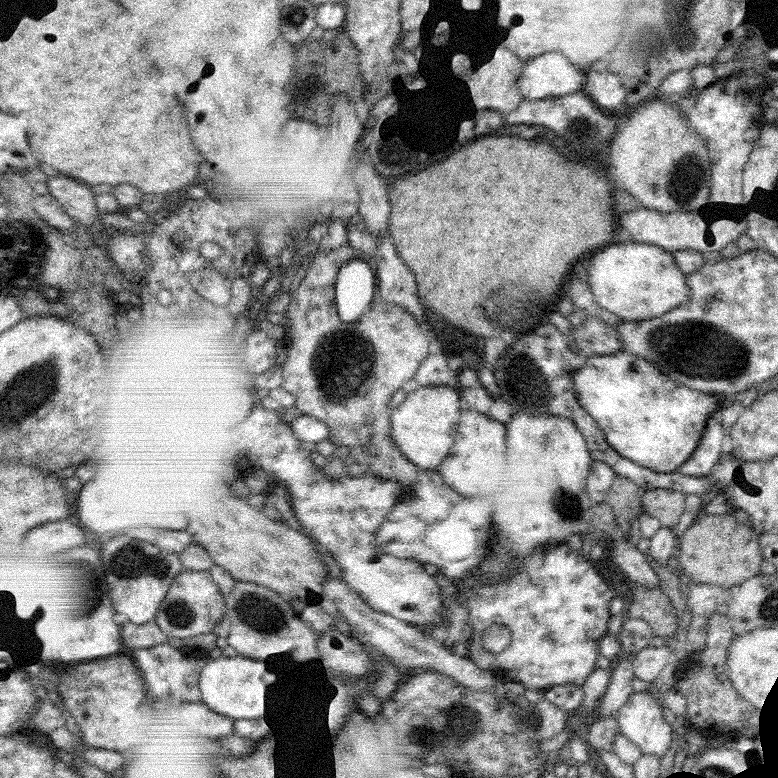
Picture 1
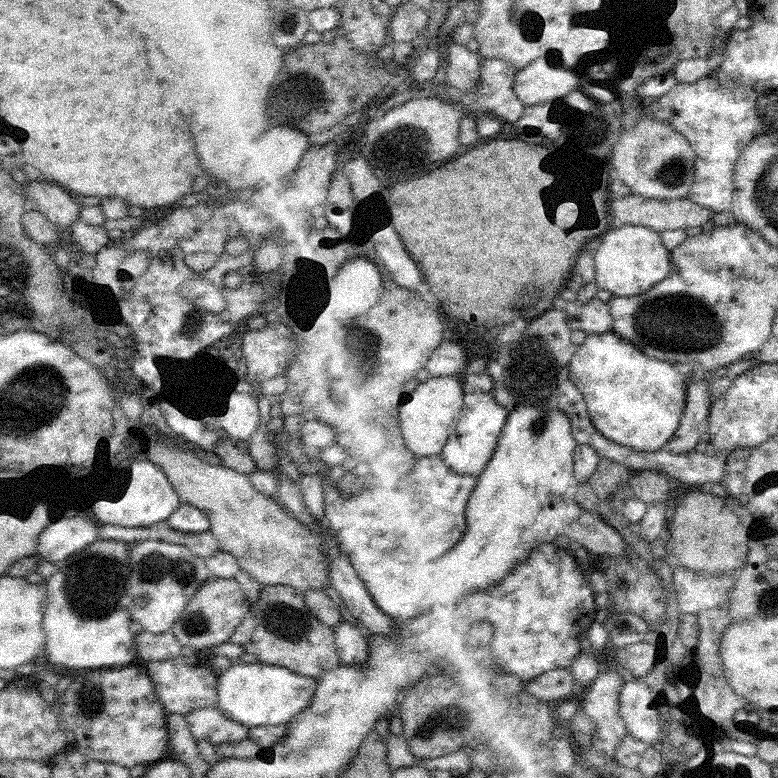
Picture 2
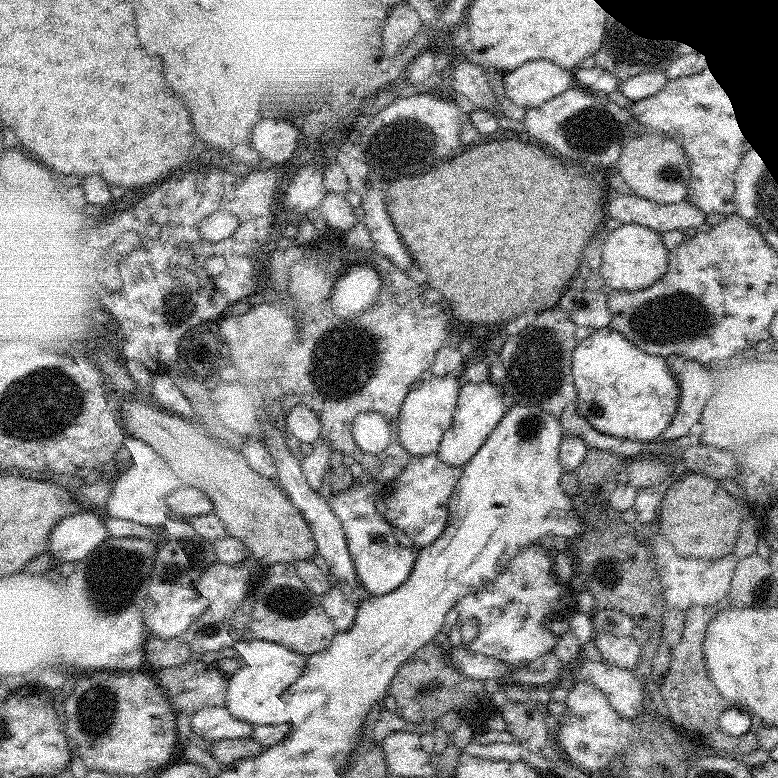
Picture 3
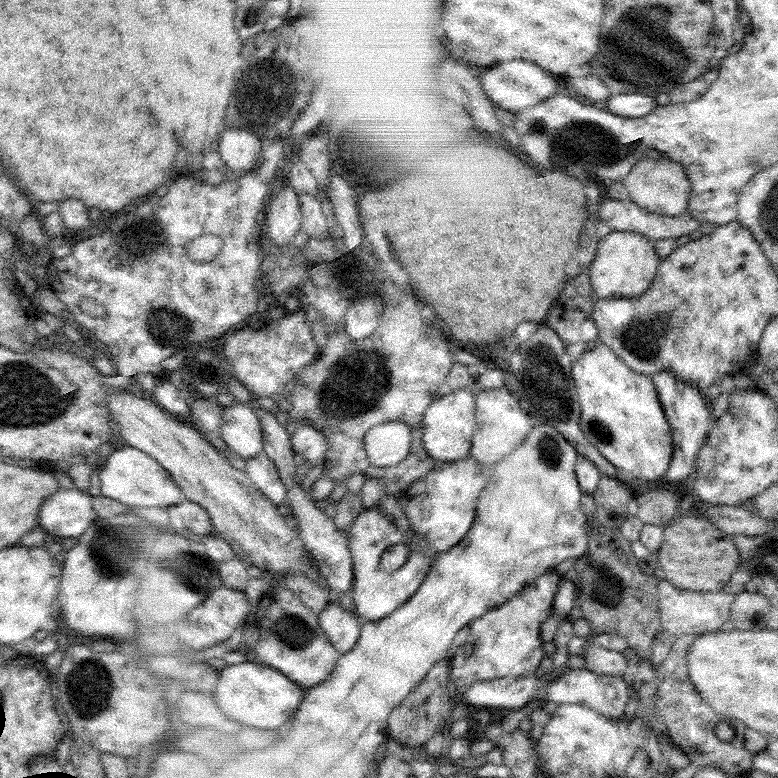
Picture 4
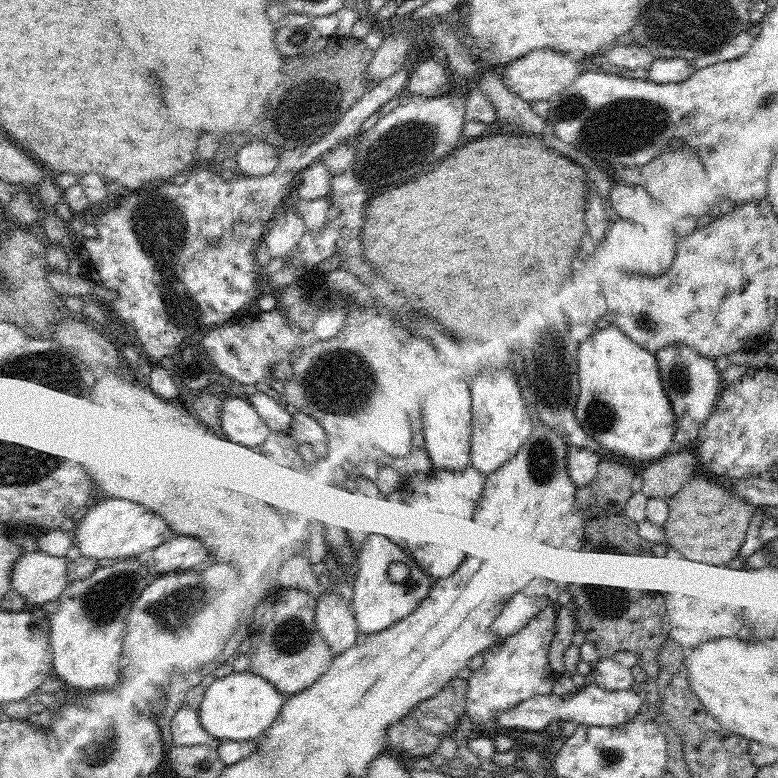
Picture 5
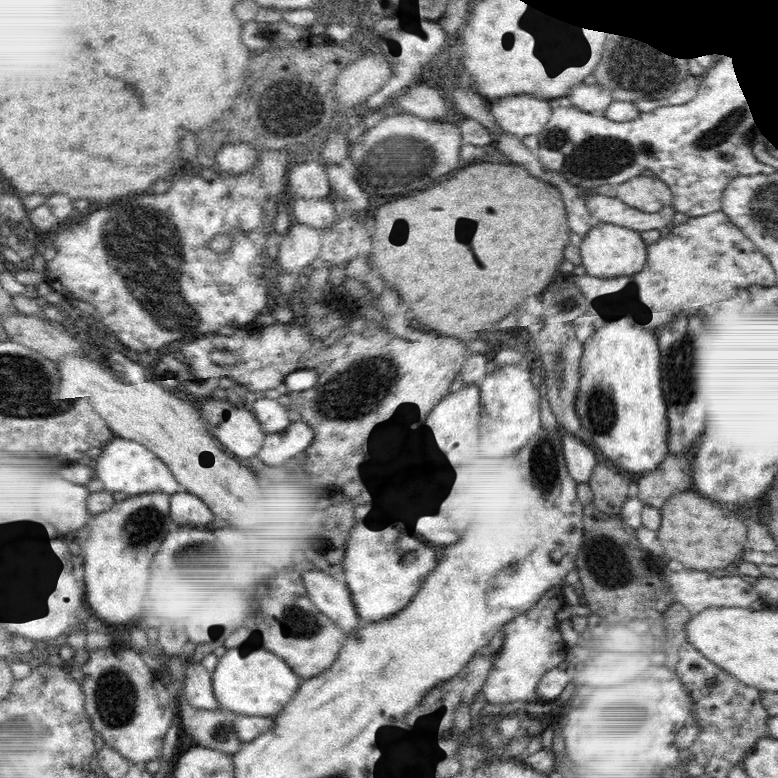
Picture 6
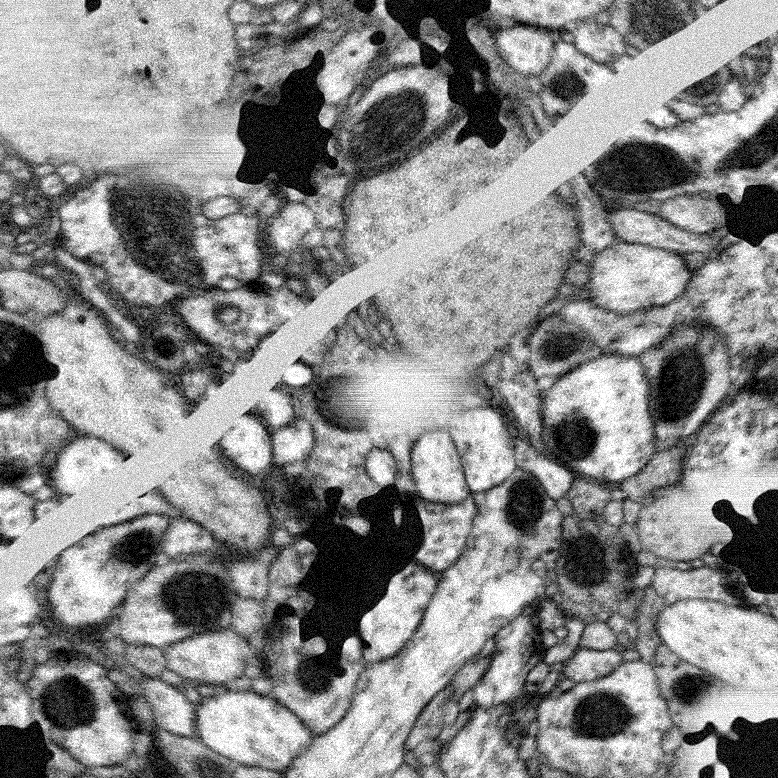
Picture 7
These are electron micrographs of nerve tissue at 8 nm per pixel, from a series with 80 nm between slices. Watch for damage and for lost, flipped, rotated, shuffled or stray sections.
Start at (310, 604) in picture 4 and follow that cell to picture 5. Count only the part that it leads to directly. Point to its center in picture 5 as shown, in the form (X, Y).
(296, 571)

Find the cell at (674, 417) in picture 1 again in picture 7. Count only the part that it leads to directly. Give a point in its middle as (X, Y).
(593, 420)

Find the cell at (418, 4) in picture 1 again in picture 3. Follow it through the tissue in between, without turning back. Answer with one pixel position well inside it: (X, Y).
(402, 25)

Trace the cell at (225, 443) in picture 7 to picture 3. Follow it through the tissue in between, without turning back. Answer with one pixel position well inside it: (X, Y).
(235, 410)

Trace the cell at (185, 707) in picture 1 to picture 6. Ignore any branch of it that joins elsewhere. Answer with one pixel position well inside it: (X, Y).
(199, 690)

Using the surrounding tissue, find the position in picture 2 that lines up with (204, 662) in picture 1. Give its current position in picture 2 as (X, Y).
(224, 669)

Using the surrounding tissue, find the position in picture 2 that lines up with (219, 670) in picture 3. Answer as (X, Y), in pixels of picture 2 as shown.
(206, 669)

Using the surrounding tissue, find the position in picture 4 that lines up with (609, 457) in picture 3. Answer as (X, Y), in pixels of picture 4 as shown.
(620, 490)

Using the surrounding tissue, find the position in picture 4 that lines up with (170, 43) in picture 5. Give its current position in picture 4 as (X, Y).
(154, 47)

